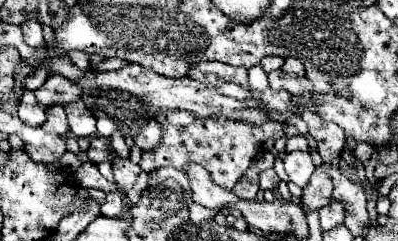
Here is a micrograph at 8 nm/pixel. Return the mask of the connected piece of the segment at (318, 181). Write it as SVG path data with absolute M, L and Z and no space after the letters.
M317 167L315 173L311 175L309 183L303 187L303 195L301 195L301 207L307 211L319 211L323 205L329 205L333 201L331 197L331 179L325 173L325 167Z

